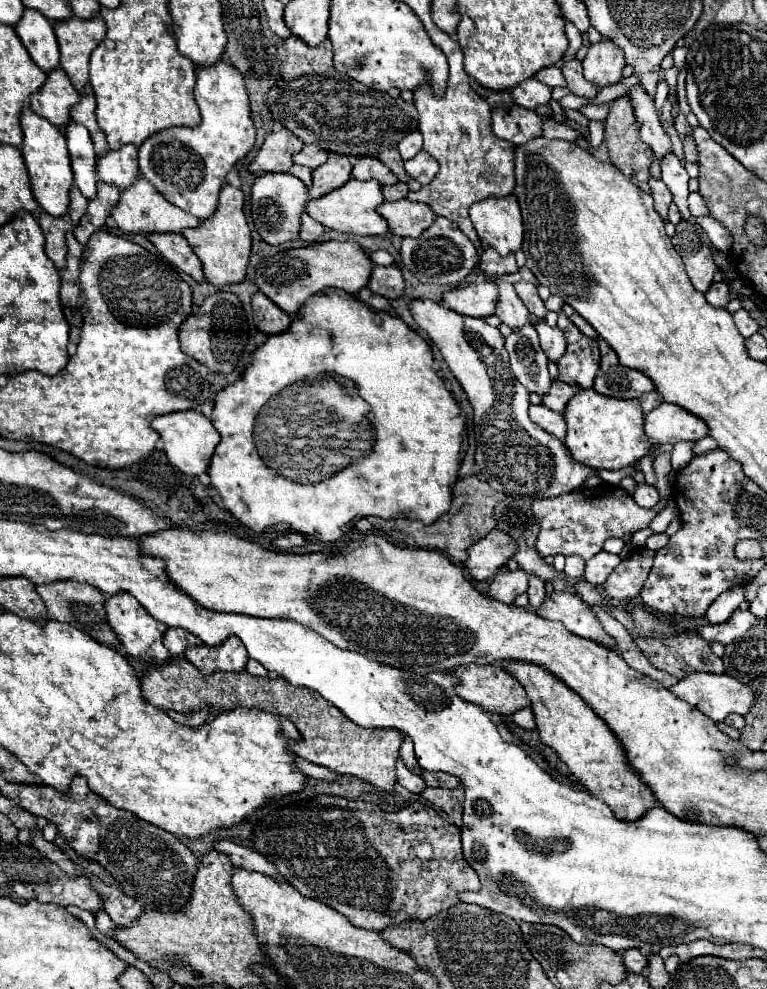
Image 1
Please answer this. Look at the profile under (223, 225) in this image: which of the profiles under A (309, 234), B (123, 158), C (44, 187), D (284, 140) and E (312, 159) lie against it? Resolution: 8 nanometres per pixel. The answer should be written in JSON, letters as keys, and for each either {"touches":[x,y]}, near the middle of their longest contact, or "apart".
{"A":"apart","B":"apart","C":"apart","D":"apart","E":"apart"}

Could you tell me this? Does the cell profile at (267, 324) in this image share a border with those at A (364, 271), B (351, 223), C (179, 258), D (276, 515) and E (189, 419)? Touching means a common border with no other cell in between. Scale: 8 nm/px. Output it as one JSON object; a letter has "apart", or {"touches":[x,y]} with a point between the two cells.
{"A":{"touches":[274,302]},"B":"apart","C":"apart","D":{"touches":[284,330]},"E":"apart"}

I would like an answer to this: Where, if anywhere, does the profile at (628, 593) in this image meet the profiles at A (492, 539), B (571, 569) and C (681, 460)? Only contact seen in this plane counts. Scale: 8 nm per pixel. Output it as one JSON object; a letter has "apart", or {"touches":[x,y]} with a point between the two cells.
{"A":"apart","B":"apart","C":"apart"}

